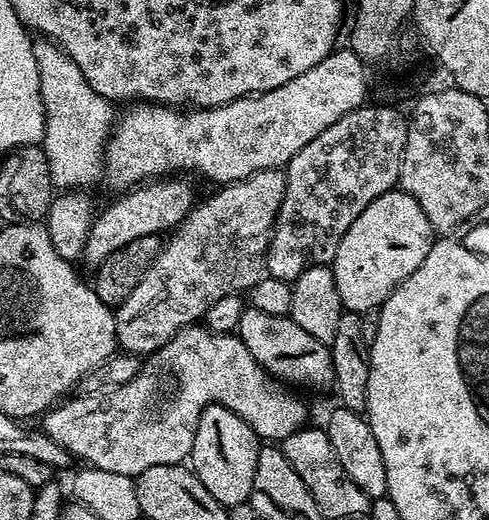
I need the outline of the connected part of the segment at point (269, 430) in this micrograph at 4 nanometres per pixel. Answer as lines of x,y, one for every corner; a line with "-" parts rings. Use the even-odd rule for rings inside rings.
187,325
139,366
132,381
97,393
79,394
79,399
67,398
41,416
40,427
56,445
64,445
75,460
83,459
83,464
96,469
136,477
144,469
152,469
152,465
189,460
200,413
214,403
232,409
236,417
248,421
262,441
281,441
302,430
308,423
306,407
285,389
290,390
261,367
237,334
214,334
205,325

